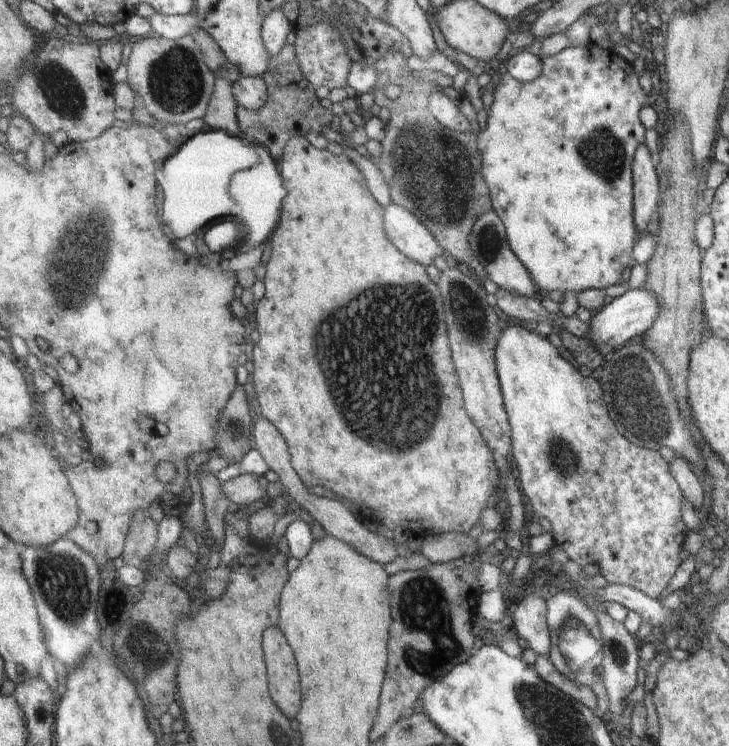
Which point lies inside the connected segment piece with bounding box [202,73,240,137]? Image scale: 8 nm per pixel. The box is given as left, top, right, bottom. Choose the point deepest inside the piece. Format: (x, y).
(221, 115)

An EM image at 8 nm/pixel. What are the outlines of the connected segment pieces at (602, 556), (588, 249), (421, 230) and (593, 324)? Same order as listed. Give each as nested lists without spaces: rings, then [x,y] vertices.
[[[518,321],[514,325],[507,322],[506,327],[507,329],[504,328],[497,342],[497,375],[501,383],[505,411],[508,413],[509,427],[512,429],[513,462],[517,468],[516,478],[525,497],[527,509],[535,517],[542,516],[546,520],[550,520],[555,547],[562,548],[569,560],[577,562],[581,567],[586,566],[586,564],[596,564],[600,569],[599,573],[606,578],[608,585],[626,585],[643,592],[650,598],[656,599],[662,594],[662,590],[668,586],[674,572],[678,570],[678,566],[682,562],[682,558],[680,558],[680,550],[682,550],[682,544],[684,544],[682,540],[687,537],[686,530],[688,528],[684,526],[685,522],[682,522],[681,516],[684,508],[683,504],[686,500],[677,479],[672,475],[672,470],[660,455],[659,450],[633,445],[616,430],[614,422],[608,416],[606,401],[598,379],[594,379],[592,376],[584,378],[582,374],[578,374],[578,370],[572,364],[568,364],[564,358],[558,356],[556,348],[546,338],[540,338],[532,332],[522,330]]]
[[[596,43],[587,47],[570,46],[555,55],[539,56],[539,59],[541,73],[534,80],[519,81],[509,72],[505,72],[499,78],[487,114],[486,129],[478,133],[478,144],[482,151],[482,172],[486,172],[485,178],[489,181],[493,211],[504,221],[510,248],[528,269],[539,294],[548,294],[552,291],[563,294],[568,290],[579,293],[586,289],[606,289],[618,282],[626,266],[632,266],[632,248],[637,244],[638,236],[636,222],[632,220],[632,158],[636,158],[637,148],[644,142],[644,128],[638,120],[638,112],[644,104],[650,106],[650,100],[648,94],[644,94],[644,90],[640,88],[638,76],[630,63],[612,51],[612,48],[603,48]]]
[[[392,202],[385,209],[385,232],[412,260],[428,266],[443,250],[436,237],[414,213]]]
[[[628,289],[623,295],[614,297],[608,305],[603,305],[593,319],[589,320],[589,331],[586,340],[593,346],[608,344],[614,351],[622,348],[634,336],[642,336],[656,322],[660,314],[660,301],[655,294],[646,289]]]

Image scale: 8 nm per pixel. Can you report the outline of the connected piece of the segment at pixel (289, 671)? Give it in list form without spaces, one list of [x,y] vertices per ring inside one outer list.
[[[276,626],[266,632],[266,664],[270,664],[272,700],[278,708],[282,708],[282,712],[286,712],[286,716],[294,718],[302,702],[300,678],[294,654],[284,640],[284,634]]]

